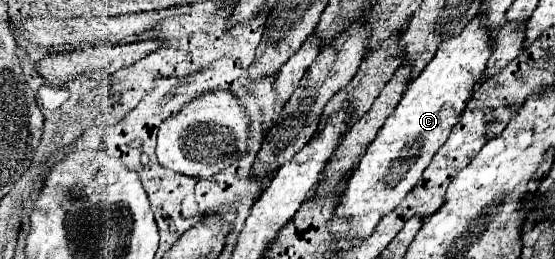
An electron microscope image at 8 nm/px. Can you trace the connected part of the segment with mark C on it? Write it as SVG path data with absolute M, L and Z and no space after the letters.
M476 19L466 25L458 37L450 39L450 43L442 43L442 47L438 47L434 59L424 67L418 79L408 85L398 107L380 127L360 163L352 169L346 191L334 209L332 219L326 223L332 243L368 239L378 221L402 203L408 191L418 183L436 151L446 143L450 129L462 117L472 87L480 79L488 57L490 35Z

